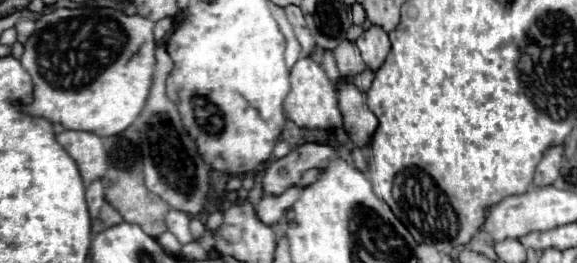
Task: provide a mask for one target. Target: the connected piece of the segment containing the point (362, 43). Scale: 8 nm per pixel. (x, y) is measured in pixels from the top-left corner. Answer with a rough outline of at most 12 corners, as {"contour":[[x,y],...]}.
{"contour":[[371,26],[359,36],[361,56],[375,72],[391,50],[387,32]]}

